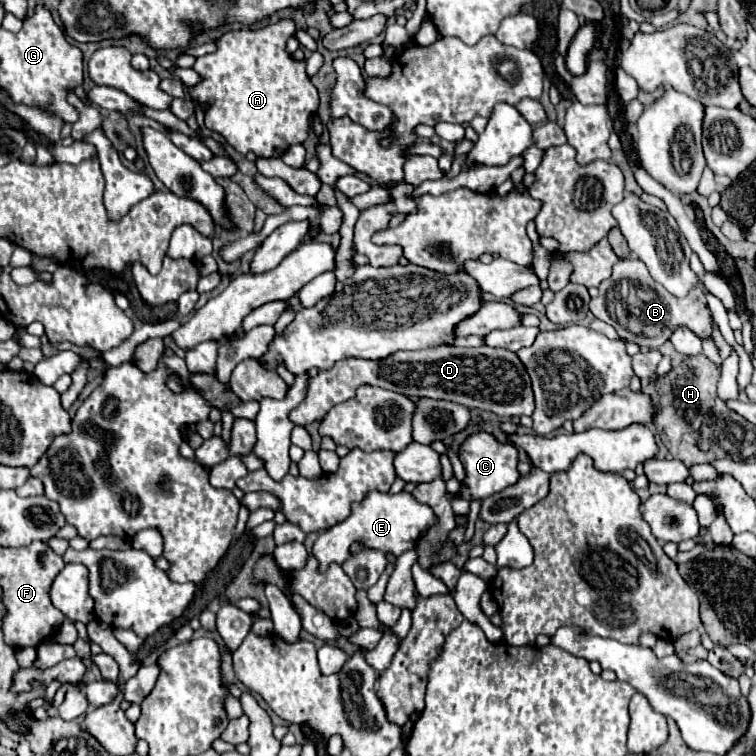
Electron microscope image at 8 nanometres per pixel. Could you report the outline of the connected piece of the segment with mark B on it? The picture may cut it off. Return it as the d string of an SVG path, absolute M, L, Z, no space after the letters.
M629 255L627 259L619 259L615 263L613 275L601 283L599 295L589 303L589 311L605 323L609 323L609 317L617 319L619 323L609 325L613 325L621 337L639 343L639 347L655 349L663 345L671 331L679 325L687 325L697 337L711 337L711 311L707 307L703 289L703 285L695 287L687 297L677 299L649 275L643 261L639 261L635 255Z

